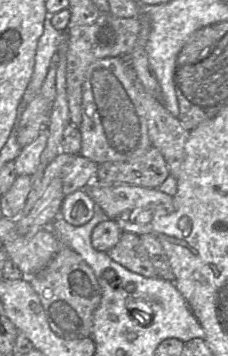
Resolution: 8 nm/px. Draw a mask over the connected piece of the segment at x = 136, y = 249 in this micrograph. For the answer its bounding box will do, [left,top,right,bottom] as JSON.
[106,232,174,283]

